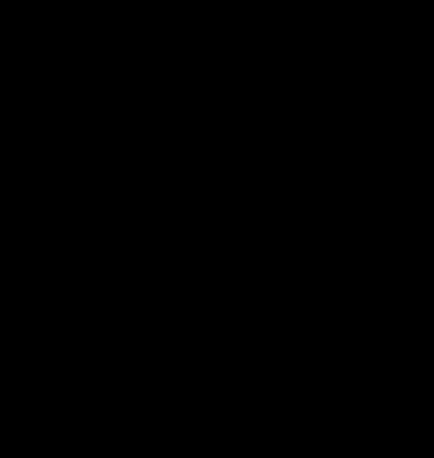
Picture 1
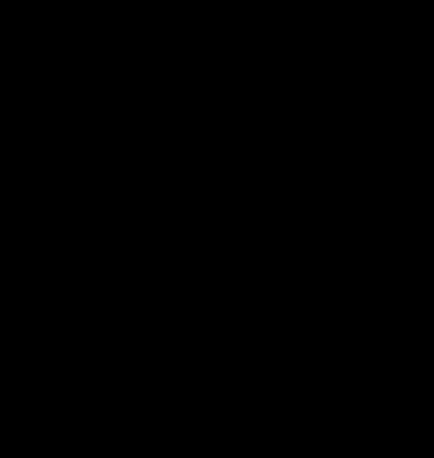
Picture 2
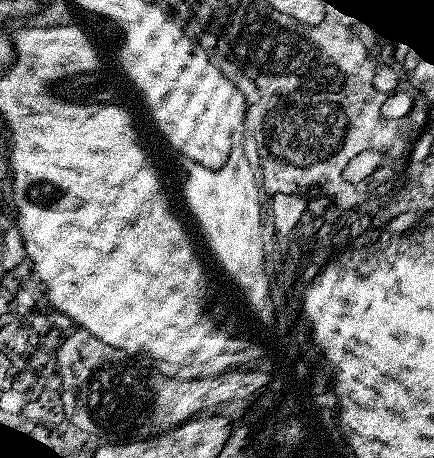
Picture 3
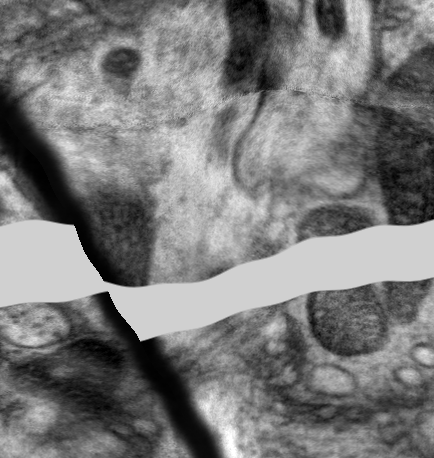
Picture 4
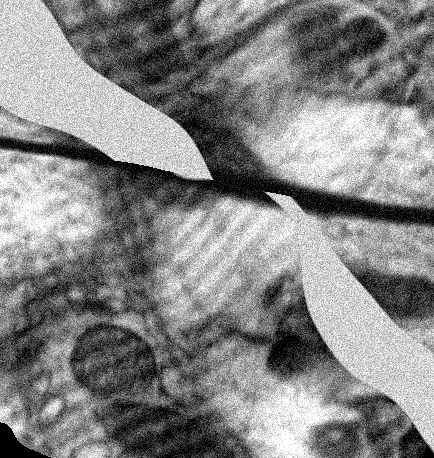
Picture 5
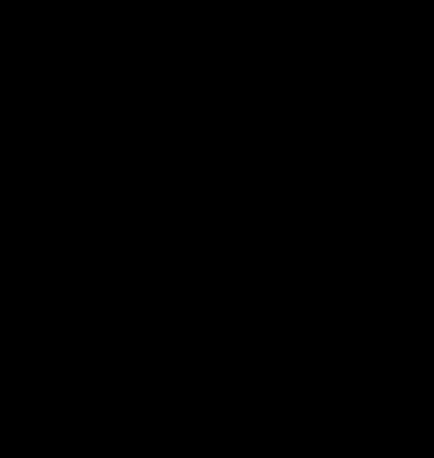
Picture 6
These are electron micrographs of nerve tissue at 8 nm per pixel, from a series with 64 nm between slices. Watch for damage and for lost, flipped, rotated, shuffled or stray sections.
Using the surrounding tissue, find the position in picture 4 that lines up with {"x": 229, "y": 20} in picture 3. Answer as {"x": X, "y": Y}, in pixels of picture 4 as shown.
{"x": 410, "y": 129}

